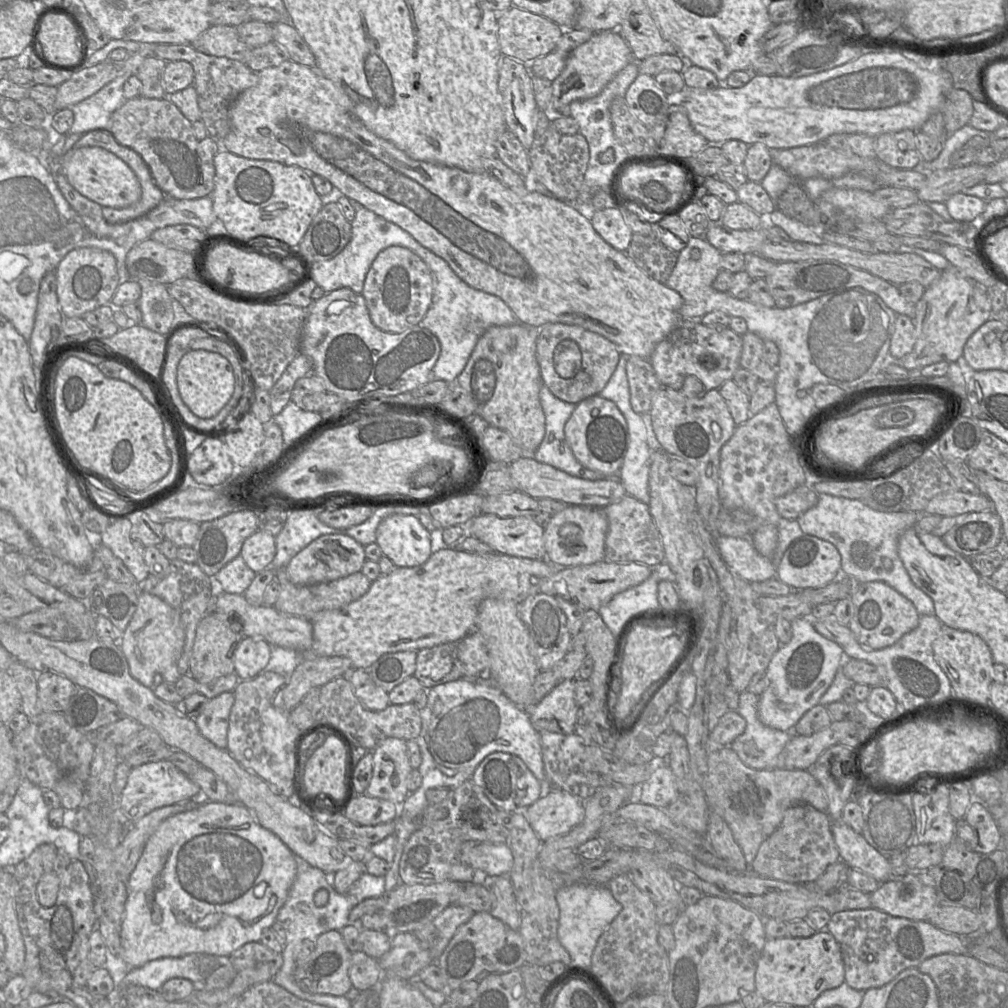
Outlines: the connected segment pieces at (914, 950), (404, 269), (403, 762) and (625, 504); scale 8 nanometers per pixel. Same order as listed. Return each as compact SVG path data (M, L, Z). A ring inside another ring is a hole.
M875 908L844 910L831 915L826 930L830 932L841 949L845 982L852 989L866 991L880 988L891 982L907 968L917 968L924 960L940 954L969 955L966 939L940 930L929 921L912 921L894 917Z
M390 246L374 259L361 295L377 328L389 333L401 333L420 324L431 305L433 290L434 279L426 263L406 247Z
M389 737L368 752L372 752L373 770L365 794L402 804L409 795L407 777L412 770L406 741Z
M625 495L621 500L603 510L608 520L604 560L643 563L649 567L666 562L661 535L650 514L648 504L644 504L630 495Z

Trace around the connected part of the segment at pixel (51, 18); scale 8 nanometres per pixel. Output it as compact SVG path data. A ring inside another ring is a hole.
M48 14L41 23L38 40L50 61L61 64L77 64L80 61L80 39L64 15Z

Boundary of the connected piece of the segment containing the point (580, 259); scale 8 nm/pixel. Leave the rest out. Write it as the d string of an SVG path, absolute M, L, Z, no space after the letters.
M290 59L278 66L259 71L257 84L245 90L234 101L230 107L229 117L231 129L222 140L222 149L248 159L270 160L288 166L298 166L310 174L316 174L327 179L335 189L339 190L350 201L358 202L378 216L396 224L408 232L423 247L444 259L456 275L470 287L502 299L513 311L518 323L534 328L541 328L550 323L580 326L611 341L621 354L649 359L657 344L673 332L683 321L680 316L680 309L683 305L682 297L675 290L649 277L625 252L620 252L605 242L593 228L591 220L581 215L572 203L559 200L550 194L538 192L519 195L486 172L466 172L460 168L410 158L393 143L370 131L361 120L353 115L351 101L344 90L315 68Z

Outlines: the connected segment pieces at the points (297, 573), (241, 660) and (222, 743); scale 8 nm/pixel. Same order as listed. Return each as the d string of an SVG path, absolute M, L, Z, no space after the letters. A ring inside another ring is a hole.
M326 534L318 537L298 552L287 564L286 573L296 585L330 582L359 572L366 561L364 546L347 535Z
M243 637L233 653L234 672L241 680L260 674L269 662L271 645L260 637Z
M223 692L209 699L194 719L200 733L217 747L227 748L229 715L234 704L233 692Z

